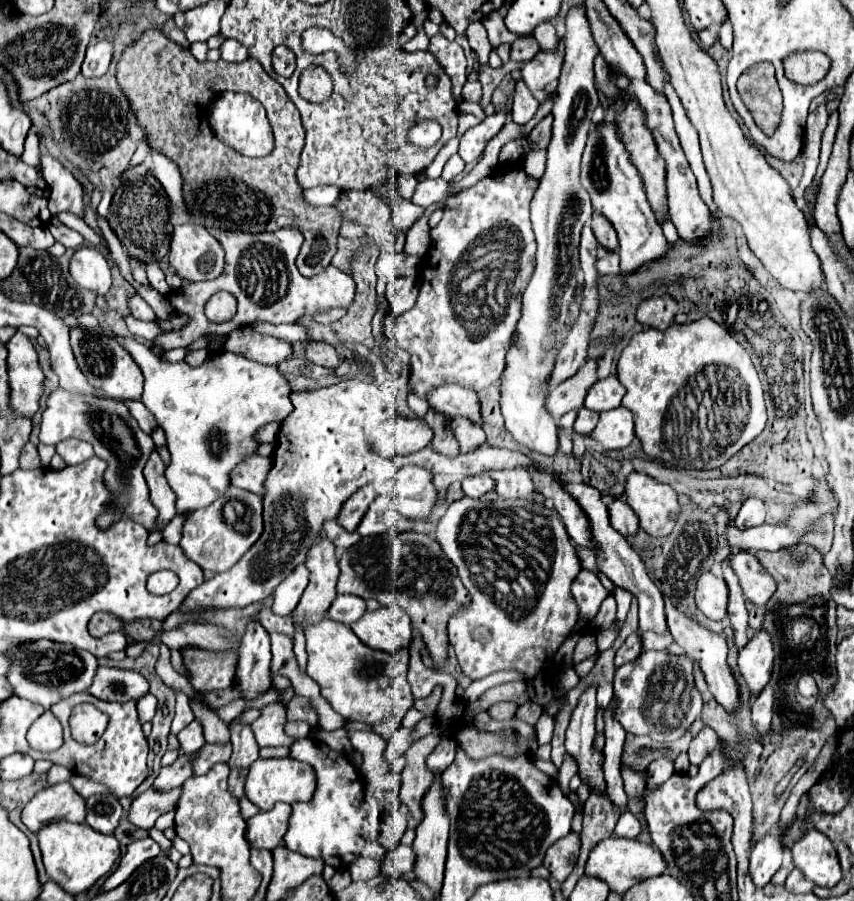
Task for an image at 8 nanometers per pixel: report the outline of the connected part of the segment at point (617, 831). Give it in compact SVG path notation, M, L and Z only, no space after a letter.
M630 811L622 813L616 827L614 827L614 835L616 837L628 837L628 839L634 839L636 835L640 833L640 823L636 819L636 815L632 815Z

